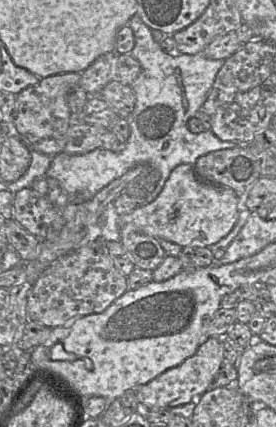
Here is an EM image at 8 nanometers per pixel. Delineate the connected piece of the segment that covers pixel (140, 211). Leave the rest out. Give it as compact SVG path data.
M180 164L172 170L159 195L152 202L139 205L132 213L122 217L121 224L133 223L143 232L181 247L209 247L231 232L239 211L239 201L231 188L202 180L193 165Z

